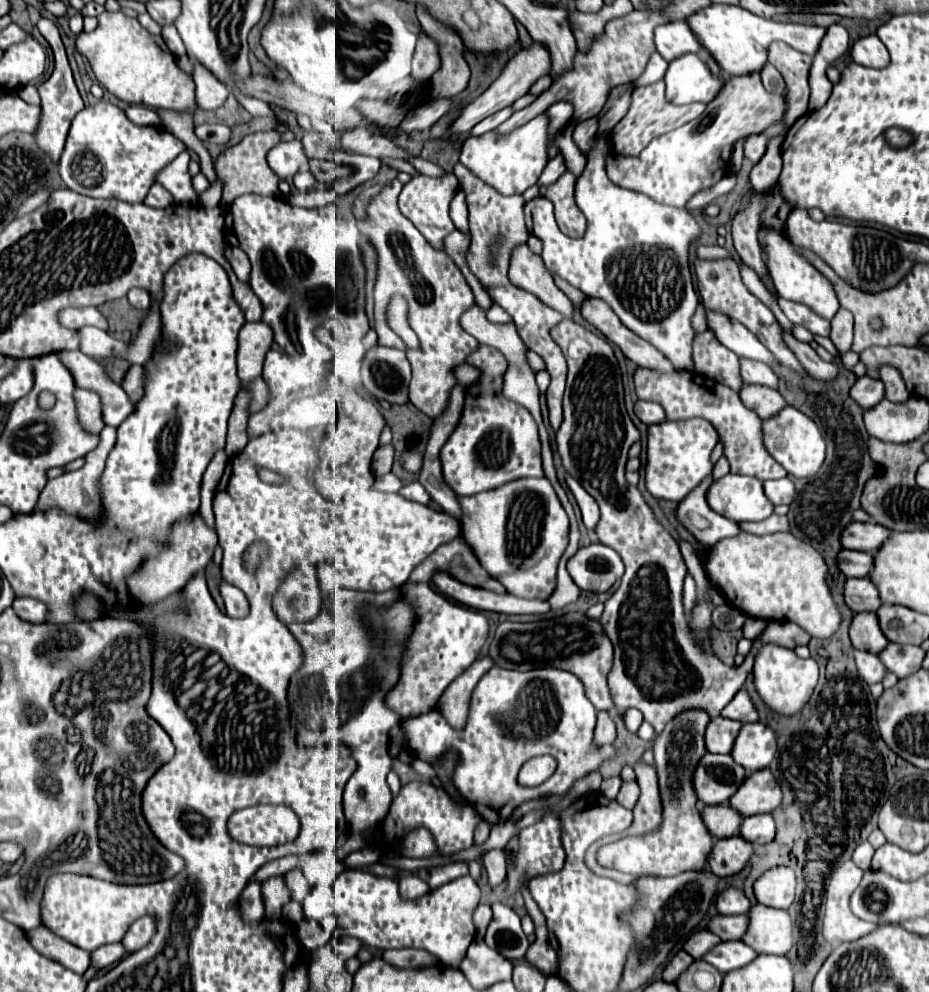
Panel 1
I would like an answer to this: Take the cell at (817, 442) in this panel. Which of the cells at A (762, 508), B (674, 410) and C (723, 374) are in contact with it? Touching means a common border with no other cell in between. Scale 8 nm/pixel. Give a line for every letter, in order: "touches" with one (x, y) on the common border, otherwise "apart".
A: apart
B: touches (769, 451)
C: apart

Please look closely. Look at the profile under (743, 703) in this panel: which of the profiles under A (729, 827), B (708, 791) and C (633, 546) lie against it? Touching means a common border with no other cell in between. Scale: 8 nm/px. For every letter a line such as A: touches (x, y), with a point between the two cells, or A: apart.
A: apart
B: apart
C: touches (730, 700)

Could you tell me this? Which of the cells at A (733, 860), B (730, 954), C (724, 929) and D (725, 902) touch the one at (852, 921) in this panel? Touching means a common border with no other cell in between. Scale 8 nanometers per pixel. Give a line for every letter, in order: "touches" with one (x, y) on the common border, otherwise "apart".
A: apart
B: apart
C: apart
D: apart

